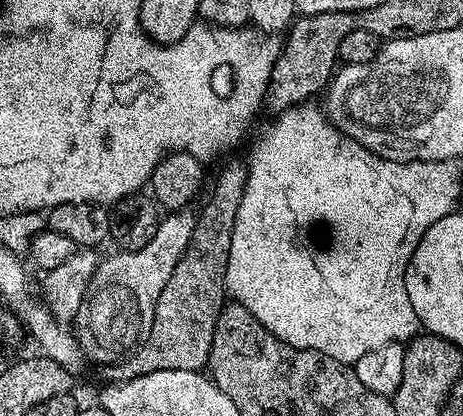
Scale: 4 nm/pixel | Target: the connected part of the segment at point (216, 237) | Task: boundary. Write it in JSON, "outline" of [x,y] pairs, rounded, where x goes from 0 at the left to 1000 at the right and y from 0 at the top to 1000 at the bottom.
{"outline":[[[514,382],[501,385],[473,416],[454,459],[454,481],[438,493],[436,510],[425,510],[415,579],[406,579],[406,599],[397,599],[389,627],[380,627],[380,647],[371,647],[371,666],[363,666],[363,685],[354,685],[346,724],[337,724],[324,803],[261,875],[263,911],[292,911],[298,901],[354,887],[436,892],[451,875],[458,810],[467,800],[475,752],[492,726],[488,649],[533,418],[533,394]]]}

